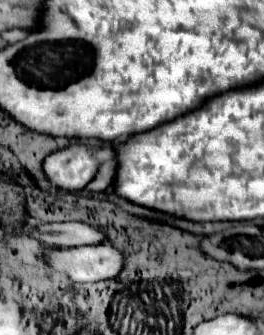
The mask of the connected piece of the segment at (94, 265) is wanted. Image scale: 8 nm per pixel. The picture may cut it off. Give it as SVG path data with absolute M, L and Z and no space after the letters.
M112 244L62 248L48 252L48 262L60 268L74 282L100 282L118 276L124 268L124 254Z

